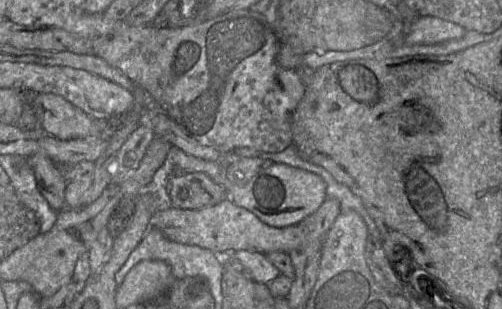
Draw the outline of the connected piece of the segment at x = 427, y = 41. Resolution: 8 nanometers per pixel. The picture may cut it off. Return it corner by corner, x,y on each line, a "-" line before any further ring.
420,16
405,35
408,45
434,45
461,38
466,30
460,25
432,16

